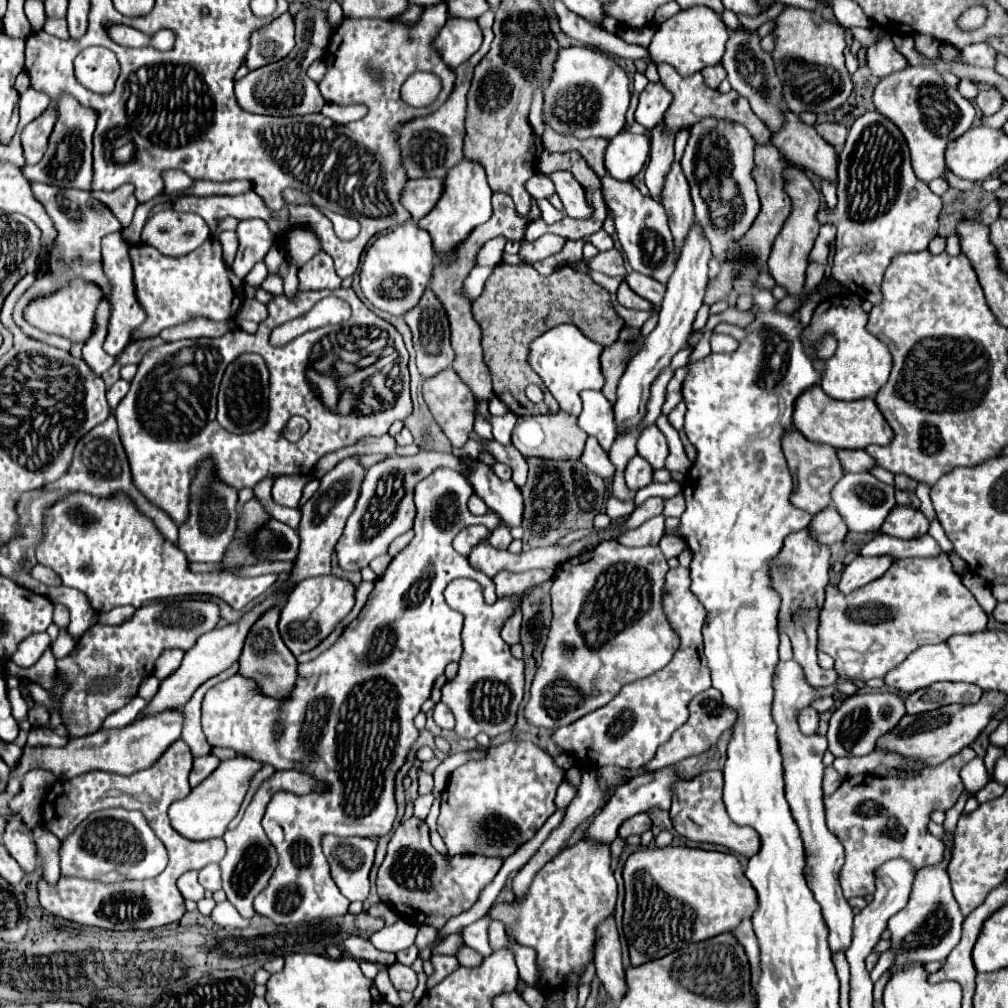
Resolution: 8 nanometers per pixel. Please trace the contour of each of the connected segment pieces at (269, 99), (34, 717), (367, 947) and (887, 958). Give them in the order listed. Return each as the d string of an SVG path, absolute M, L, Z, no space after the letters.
M305 7L297 11L293 19L295 19L295 41L297 41L295 49L285 59L249 71L249 75L245 75L235 83L235 97L239 105L249 113L289 117L289 115L319 113L321 107L325 105L325 99L321 97L317 83L307 77L307 67L325 53L325 47L329 43L331 23L327 11L317 7Z
M35 705L33 709L29 709L29 721L31 721L31 725L47 725L49 723L47 709L41 705Z
M361 937L345 939L343 941L343 949L347 949L351 953L351 957L355 957L355 959L365 959L365 961L383 963L383 965L393 965L393 961L395 961L393 953L379 951L367 939L361 939Z
M885 951L881 957L879 957L879 961L877 961L877 965L873 967L873 971L869 973L869 977L871 977L871 981L875 983L889 967L891 967L891 963L893 963L893 953L891 951Z

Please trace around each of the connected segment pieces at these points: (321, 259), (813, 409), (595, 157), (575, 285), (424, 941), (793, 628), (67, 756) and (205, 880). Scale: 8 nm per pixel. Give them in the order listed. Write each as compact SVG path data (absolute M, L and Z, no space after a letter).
M317 253L299 269L299 291L339 289L341 277L335 273L333 259L327 253Z
M821 385L809 387L795 401L793 427L799 433L803 433L809 441L825 443L835 449L865 449L871 443L887 445L893 437L893 431L883 419L881 411L877 409L873 397L855 401L835 401L821 389Z
M565 137L565 143L575 145L575 151L579 151L583 155L583 159L587 161L589 167L593 167L593 171L599 177L605 177L605 165L603 165L603 153L607 147L605 139L587 139L587 141L577 141L575 137Z
M501 263L485 281L481 297L473 303L473 319L483 331L483 357L493 377L495 395L515 415L533 415L537 411L537 405L525 397L525 387L531 383L539 385L547 395L545 403L539 405L539 413L559 411L553 395L547 393L547 387L543 385L539 375L527 365L531 339L549 331L555 325L571 323L579 327L581 333L587 335L591 341L599 343L601 347L609 347L617 341L619 331L623 329L623 319L615 313L609 301L609 293L593 283L589 275L575 271L569 265L563 265L563 273L551 273L545 277L533 267Z
M421 925L416 936L415 945L418 950L424 949L427 944L432 943L437 937L437 931L431 926Z
M805 529L787 535L779 555L769 563L771 587L781 597L779 629L789 635L793 657L803 667L805 679L811 687L821 689L839 681L835 671L825 671L817 665L817 621L823 605L823 593L829 583L829 547L813 541Z
M165 711L149 719L137 719L121 729L111 729L111 731L99 729L91 735L69 739L69 743L61 749L25 747L23 759L19 759L19 767L11 771L11 777L19 779L31 769L49 769L53 771L53 775L57 775L57 779L75 779L93 769L131 775L139 769L151 767L167 751L167 747L181 737L181 725L183 725L181 711Z
M211 863L211 865L203 867L199 871L199 883L211 892L221 889L221 871L219 871L219 865Z

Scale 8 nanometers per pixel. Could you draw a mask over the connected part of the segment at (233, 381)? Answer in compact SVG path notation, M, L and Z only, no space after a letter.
M241 355L235 363L231 363L223 375L219 389L219 411L217 421L223 429L243 435L257 431L267 421L269 407L269 371L261 355Z

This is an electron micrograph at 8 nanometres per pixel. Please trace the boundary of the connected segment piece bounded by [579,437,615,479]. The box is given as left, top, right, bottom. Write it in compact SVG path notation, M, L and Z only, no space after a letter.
M593 437L587 439L585 451L583 451L583 455L581 455L579 461L581 461L589 471L595 471L595 475L599 475L599 477L603 477L603 479L613 477L613 473L615 473L615 467L613 467L613 463L609 461L607 453L599 447L599 443L597 443Z

